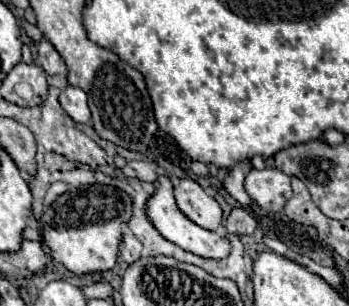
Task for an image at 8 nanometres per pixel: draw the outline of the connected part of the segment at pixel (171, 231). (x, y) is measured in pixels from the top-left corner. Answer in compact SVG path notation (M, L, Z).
M159 177L157 183L159 183L159 185L157 185L157 191L155 191L155 195L149 199L149 203L147 203L149 219L153 221L153 225L157 227L157 231L159 231L165 239L173 241L175 245L181 245L183 249L189 249L191 253L197 253L197 255L201 255L201 257L211 257L211 259L229 257L231 245L229 245L229 241L227 241L225 237L217 235L215 231L207 231L207 229L195 225L191 219L187 219L187 217L183 215L183 211L181 211L181 209L177 207L177 203L175 203L171 181L169 181L167 177Z

